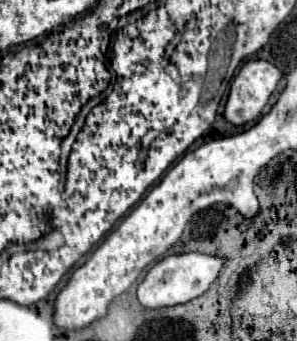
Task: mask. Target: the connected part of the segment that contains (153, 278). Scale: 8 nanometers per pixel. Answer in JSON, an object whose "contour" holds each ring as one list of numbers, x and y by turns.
{"contour":[[183,253,183,255,165,257,163,261,157,261,153,265,153,269,145,275,145,279,139,283,137,299,141,305,145,305,149,309,187,303,189,299,195,299,207,291,207,287,217,279,221,265,223,265,223,259,213,257,213,255]]}

